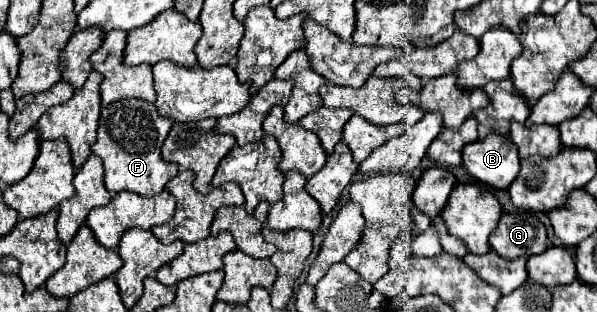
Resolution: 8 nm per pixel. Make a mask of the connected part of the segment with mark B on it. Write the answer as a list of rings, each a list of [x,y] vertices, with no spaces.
[[[487,135],[487,139],[477,139],[475,143],[469,143],[463,149],[463,167],[467,173],[473,177],[477,185],[491,187],[491,189],[501,189],[507,191],[507,187],[515,181],[521,165],[519,165],[519,155],[515,151],[515,145],[511,143],[509,135]]]

